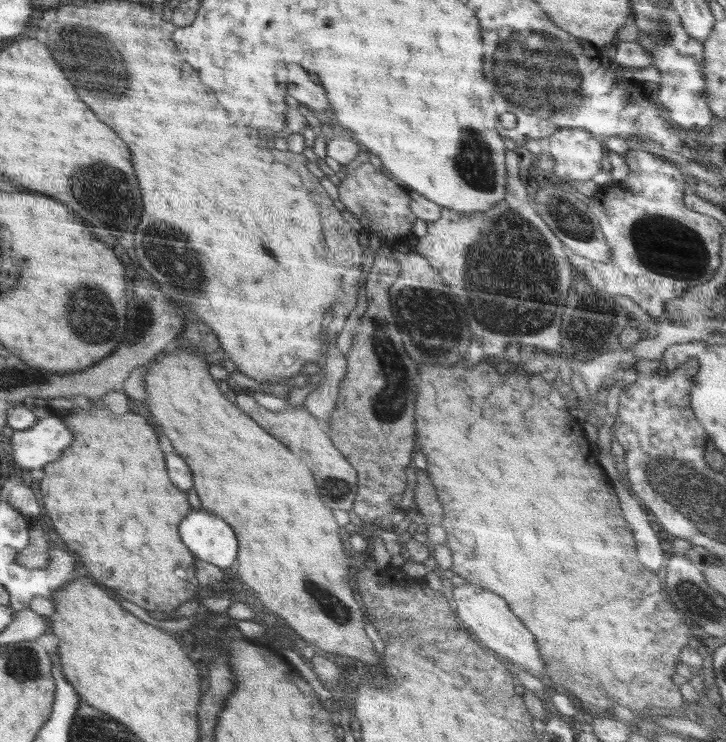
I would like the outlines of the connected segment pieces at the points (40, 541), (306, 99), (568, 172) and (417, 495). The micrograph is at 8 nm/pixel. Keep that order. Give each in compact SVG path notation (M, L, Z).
M41 519L34 520L34 529L29 531L28 546L16 556L17 562L26 568L43 569L48 566L48 541L46 525Z
M288 66L288 94L313 111L322 111L330 104L320 84L312 82L310 74L300 66Z
M558 130L544 142L550 142L550 154L555 160L554 171L546 178L565 186L579 180L588 180L601 172L604 146L587 130Z
M416 469L415 474L416 487L414 488L413 500L415 503L413 507L417 507L417 510L423 514L427 526L440 524L443 521L444 509L438 500L432 481L424 469Z

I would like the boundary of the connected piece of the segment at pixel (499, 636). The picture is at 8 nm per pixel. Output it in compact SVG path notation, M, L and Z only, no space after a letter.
M467 582L454 586L451 603L456 608L454 612L458 616L462 616L460 620L464 620L470 626L470 630L488 648L492 648L500 656L506 656L518 668L524 668L530 674L543 674L547 677L547 681L551 680L552 676L546 672L546 666L538 654L538 646L534 642L534 636L528 632L528 627L522 624L522 621L515 614L512 614L508 604L498 594Z

